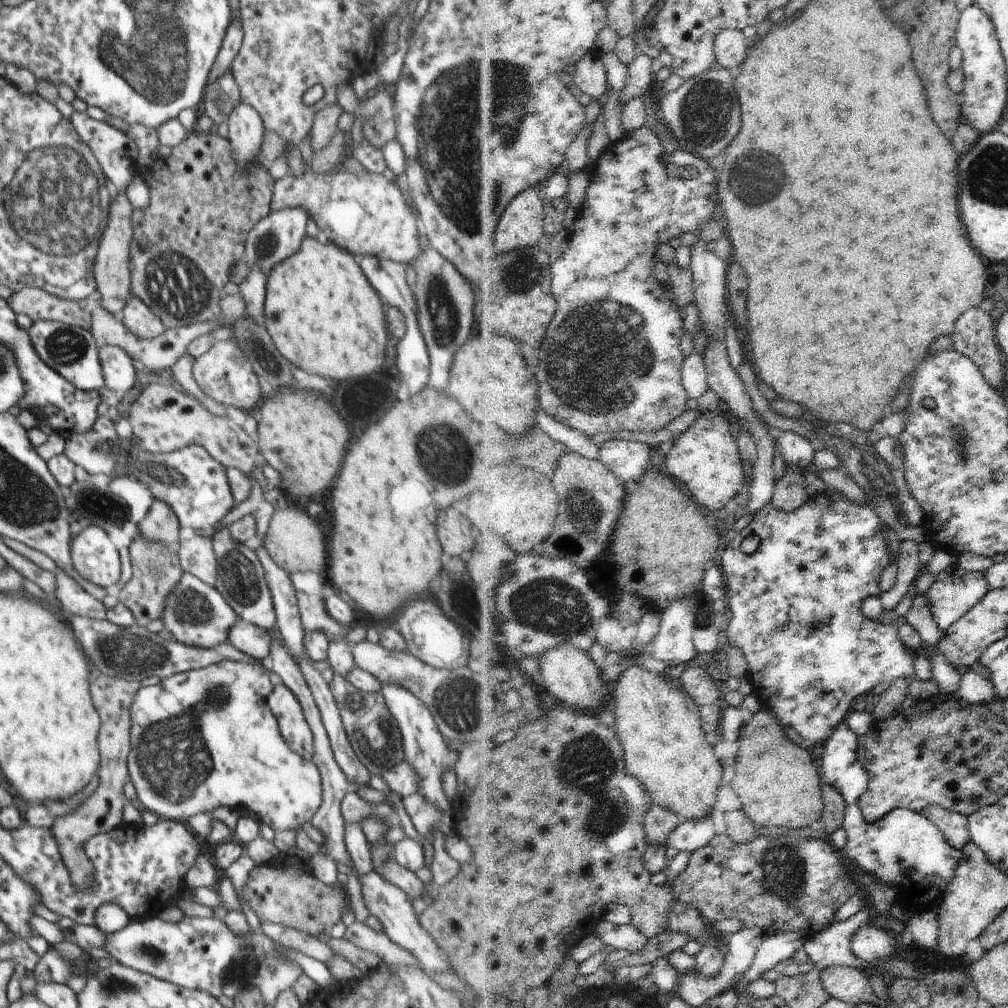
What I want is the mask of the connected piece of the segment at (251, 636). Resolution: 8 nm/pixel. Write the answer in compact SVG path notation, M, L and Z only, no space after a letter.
M238 618L229 629L227 640L233 648L240 650L248 657L258 661L268 659L271 637L267 631L252 623L246 623Z

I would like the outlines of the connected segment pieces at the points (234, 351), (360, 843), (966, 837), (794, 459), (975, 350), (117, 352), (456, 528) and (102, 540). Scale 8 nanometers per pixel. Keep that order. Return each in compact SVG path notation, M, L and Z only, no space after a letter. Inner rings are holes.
M233 338L216 341L213 346L193 362L193 380L202 393L222 406L233 406L245 412L261 404L265 398L252 371L249 357L243 354Z
M347 824L345 826L345 846L351 859L353 872L358 877L374 871L370 845L365 838L361 824Z
M939 804L928 805L923 813L944 834L946 842L952 848L962 850L971 841L969 817L959 812L945 809Z
M788 431L781 434L778 444L783 449L786 464L800 466L810 473L817 456L816 446L810 438Z
M979 307L969 309L951 337L954 349L976 363L987 382L1002 393L998 386L1004 380L1004 357L995 340L995 323L989 313Z
M100 347L99 360L108 389L122 396L132 388L138 366L120 348Z
M454 508L442 510L438 516L438 540L444 548L444 554L460 556L474 549L475 530L465 514Z
M88 526L74 536L70 553L72 565L83 579L103 588L118 584L119 550L102 528Z

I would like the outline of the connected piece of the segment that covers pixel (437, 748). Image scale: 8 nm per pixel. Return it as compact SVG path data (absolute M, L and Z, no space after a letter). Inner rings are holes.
M381 683L379 692L382 693L386 707L402 733L405 760L414 768L420 780L418 791L427 799L427 802L446 813L451 809L451 805L443 792L441 777L446 769L453 768L459 754L450 748L449 743L439 732L430 710L416 696L395 683Z

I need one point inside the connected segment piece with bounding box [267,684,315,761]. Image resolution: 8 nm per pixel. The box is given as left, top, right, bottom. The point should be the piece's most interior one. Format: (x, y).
(295, 730)

